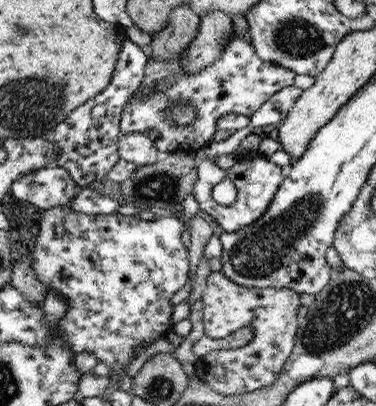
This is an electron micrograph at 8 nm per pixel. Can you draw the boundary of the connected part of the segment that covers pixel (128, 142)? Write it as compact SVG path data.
M143 133L122 135L119 139L118 154L120 159L131 162L135 167L146 166L162 158L155 143Z

